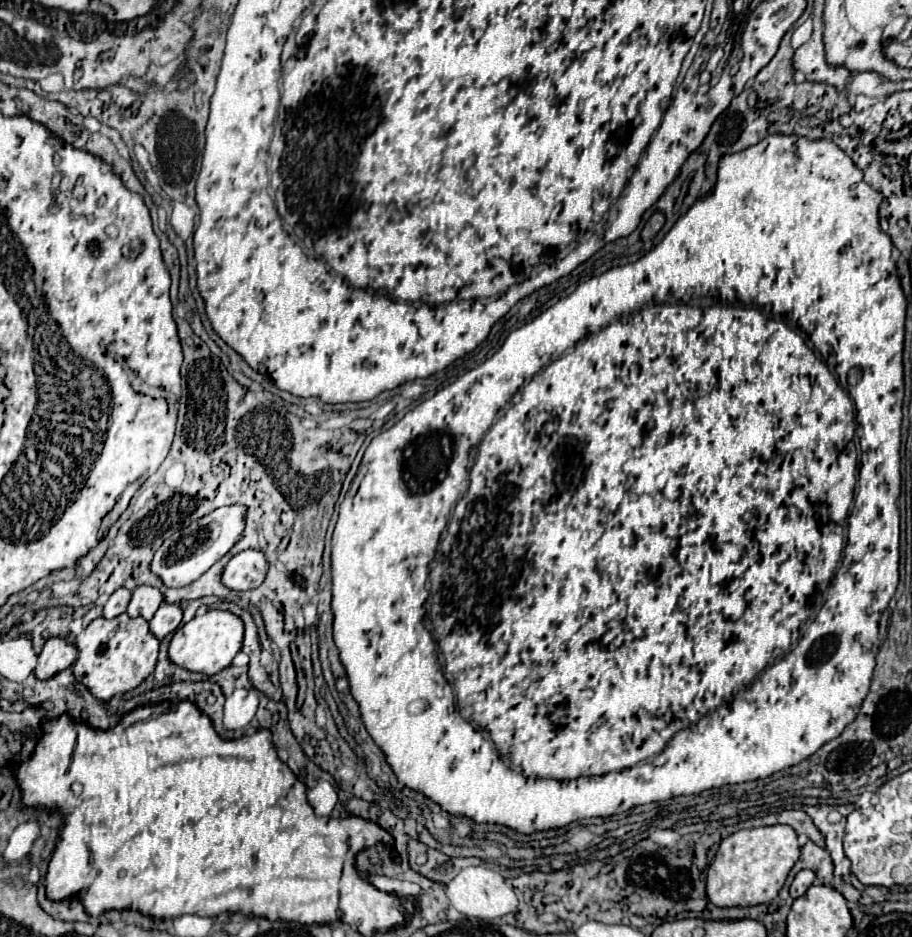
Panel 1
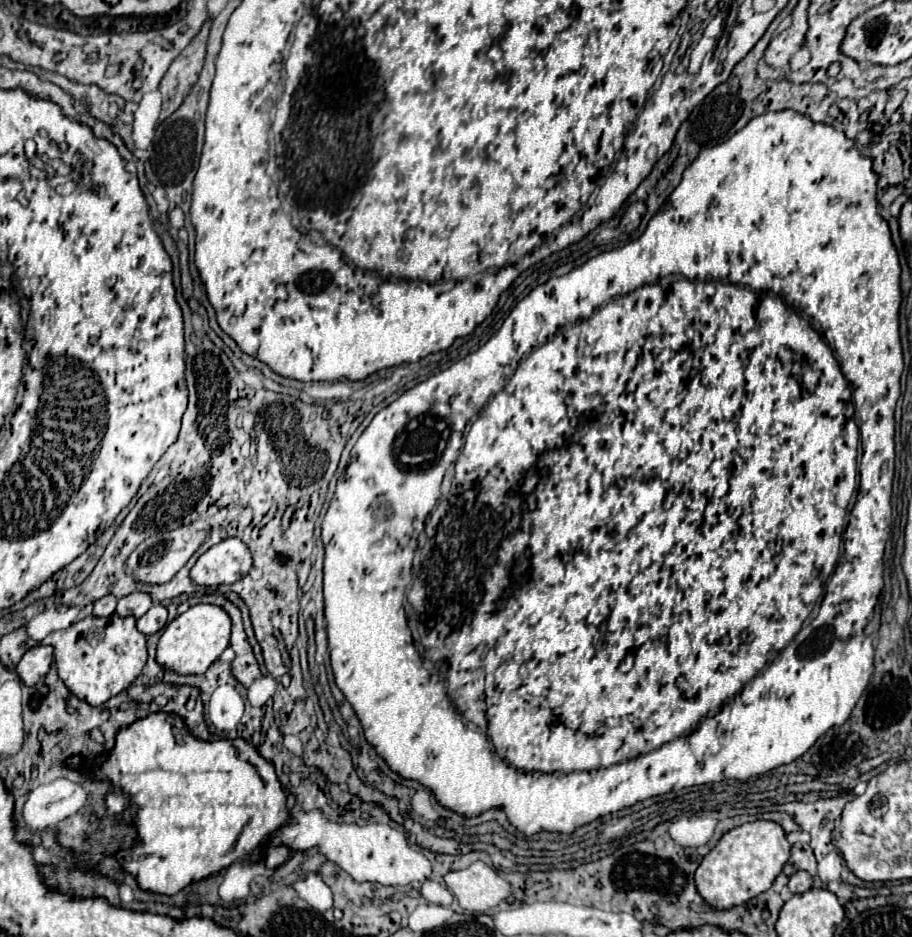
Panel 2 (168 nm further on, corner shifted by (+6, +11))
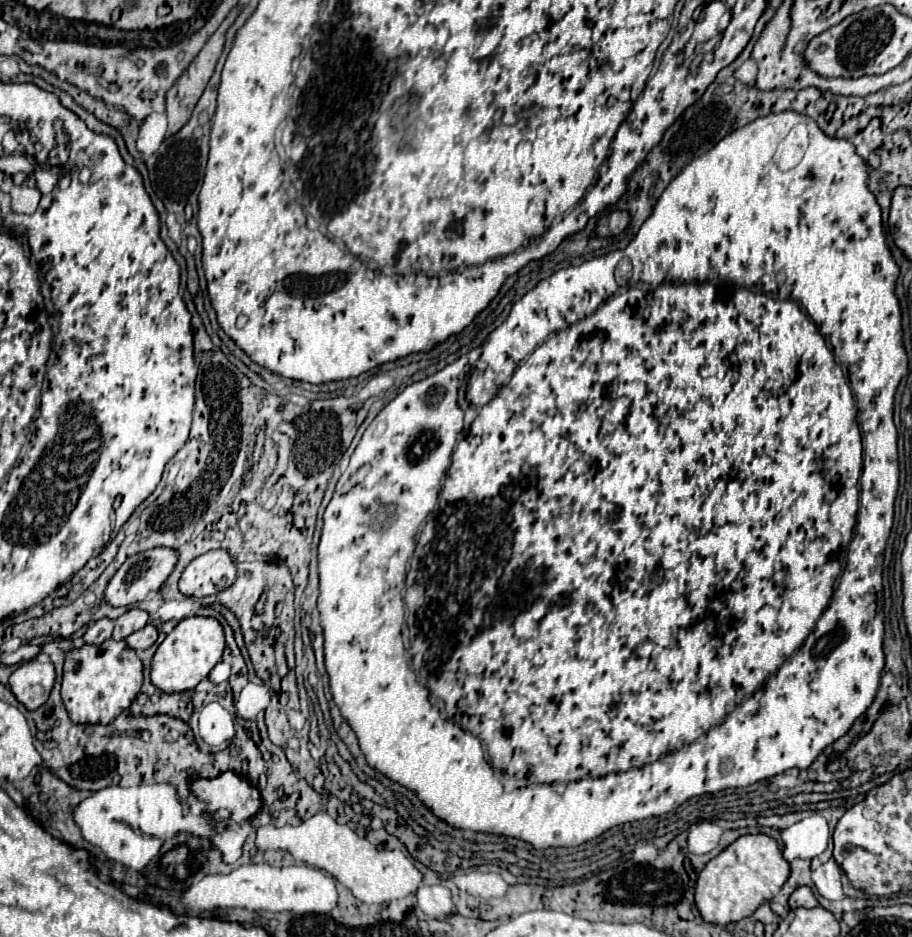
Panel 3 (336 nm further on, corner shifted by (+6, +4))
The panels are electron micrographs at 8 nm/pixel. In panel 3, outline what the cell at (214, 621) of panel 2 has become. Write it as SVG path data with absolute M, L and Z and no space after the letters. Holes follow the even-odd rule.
M187 617L175 625L175 629L157 647L151 663L151 683L163 693L179 693L197 687L209 671L221 661L225 649L223 629L213 617Z

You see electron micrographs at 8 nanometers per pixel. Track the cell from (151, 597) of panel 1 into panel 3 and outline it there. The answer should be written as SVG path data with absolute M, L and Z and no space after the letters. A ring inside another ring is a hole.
M131 609L127 611L125 615L121 615L117 621L115 621L115 629L113 629L113 637L115 641L123 641L127 639L131 633L143 629L149 621L149 615L141 609Z

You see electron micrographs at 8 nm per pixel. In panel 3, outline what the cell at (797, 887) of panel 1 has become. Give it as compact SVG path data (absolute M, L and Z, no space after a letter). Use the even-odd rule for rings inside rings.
M799 887L791 897L789 897L789 905L791 909L797 909L797 907L805 907L805 909L813 909L813 907L819 907L819 901L815 899L813 891L809 887Z

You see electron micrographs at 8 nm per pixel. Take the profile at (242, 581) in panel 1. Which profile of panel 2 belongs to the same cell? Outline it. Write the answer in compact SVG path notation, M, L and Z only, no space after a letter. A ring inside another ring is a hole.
M225 538L199 556L191 568L191 580L201 586L233 584L253 568L249 546L239 538Z

